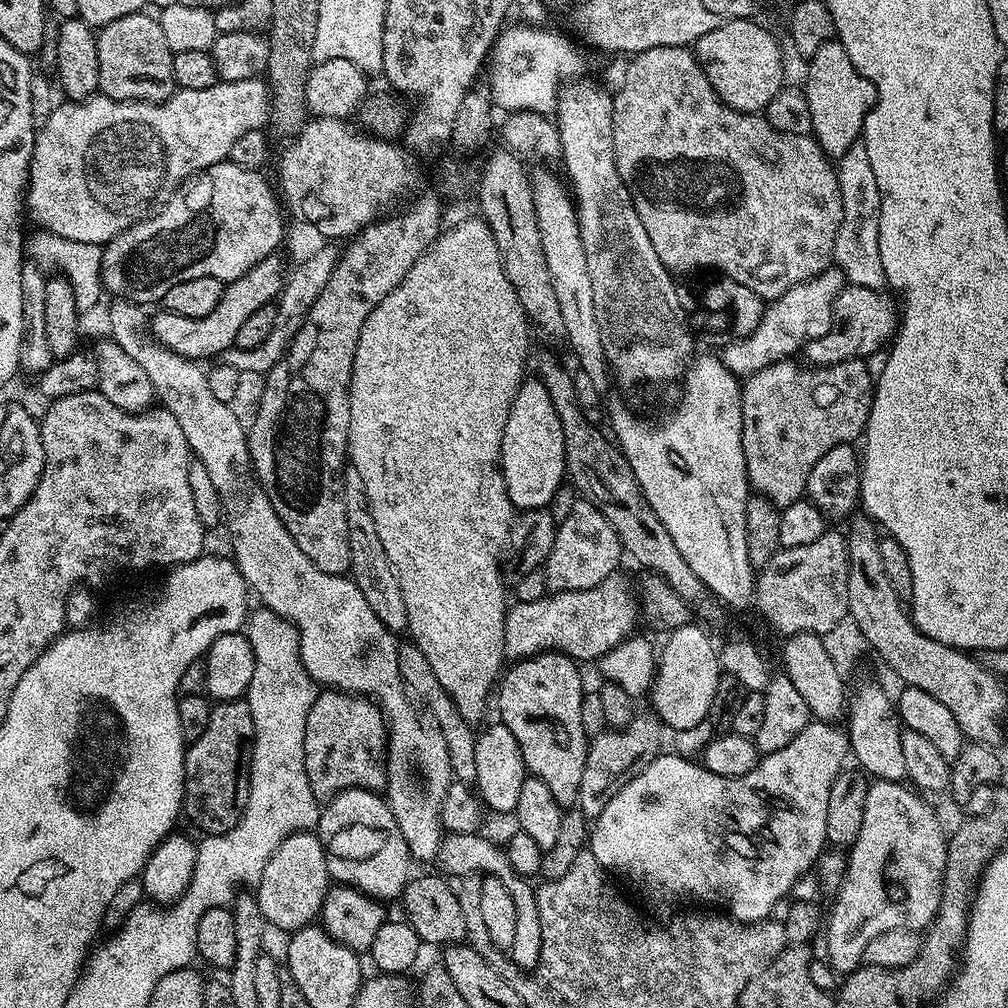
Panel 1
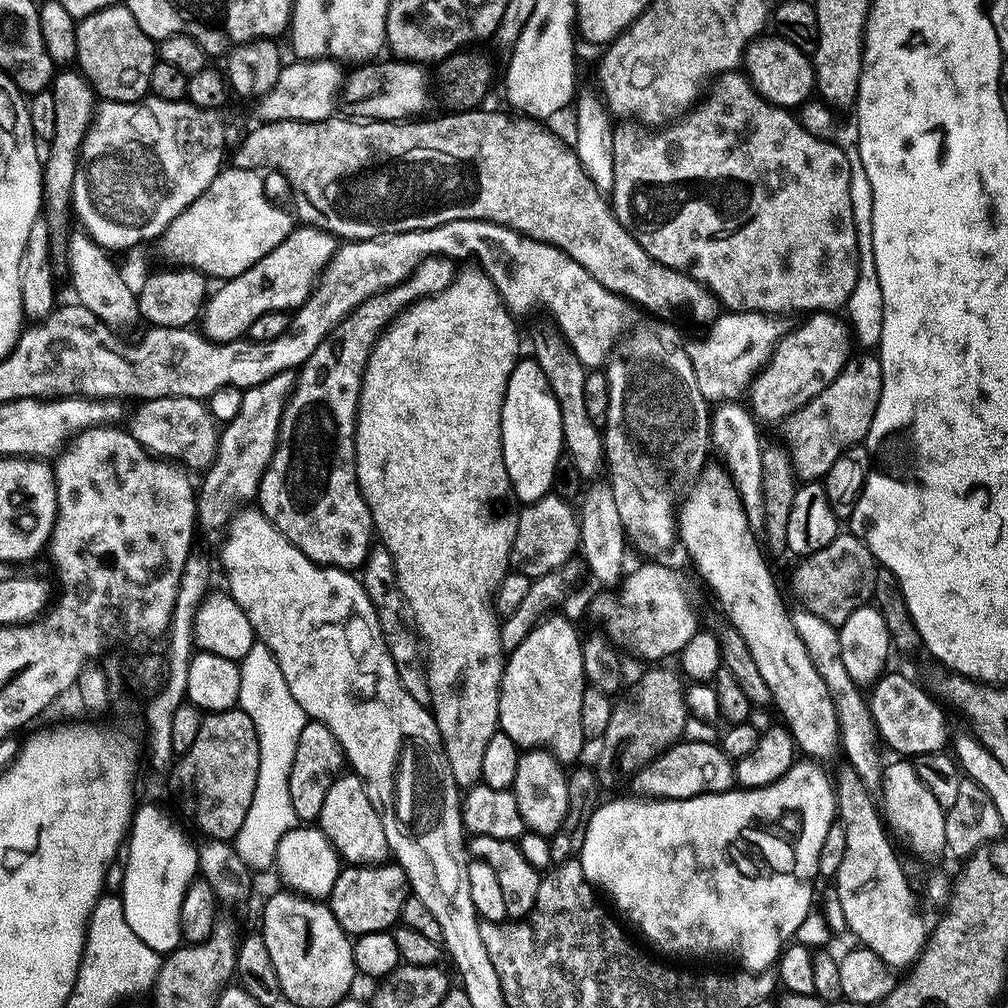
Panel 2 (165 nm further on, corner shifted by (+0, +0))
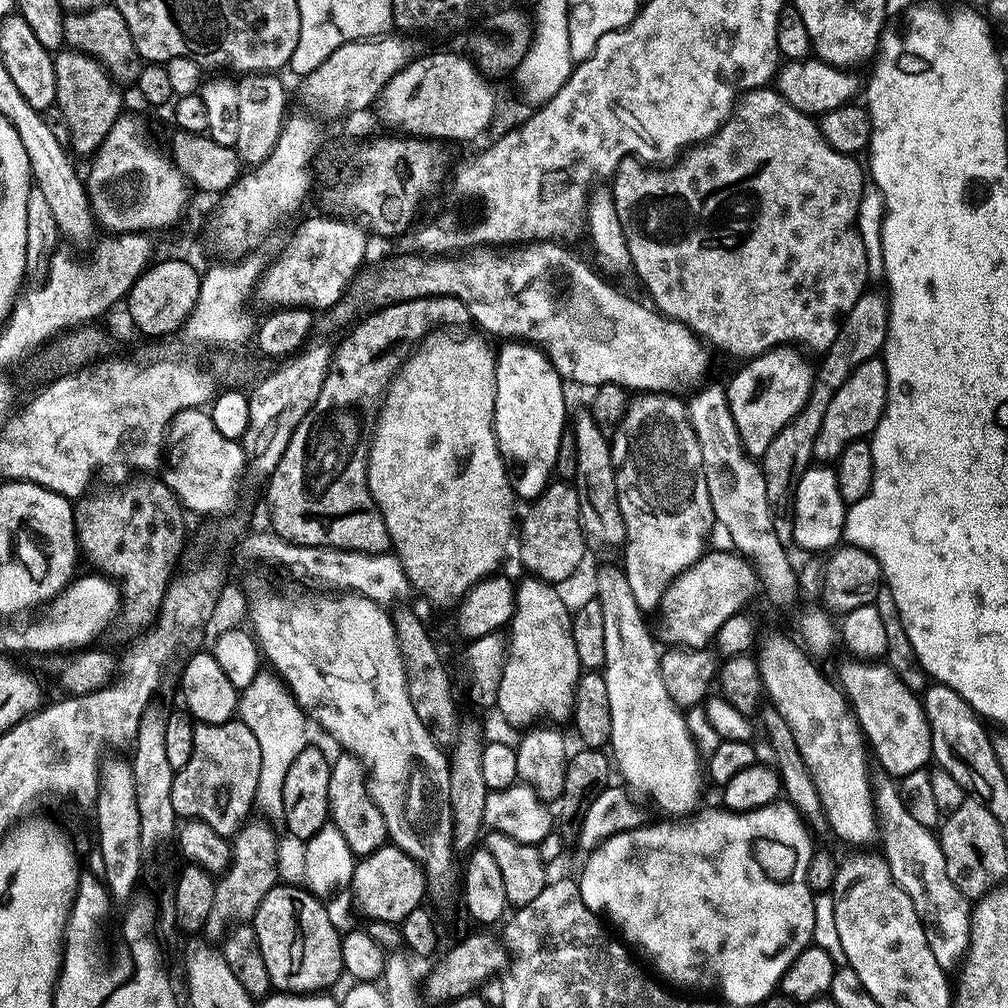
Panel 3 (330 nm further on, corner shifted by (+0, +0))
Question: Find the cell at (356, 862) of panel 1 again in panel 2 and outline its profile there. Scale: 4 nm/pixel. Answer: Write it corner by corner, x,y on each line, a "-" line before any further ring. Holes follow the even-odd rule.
355,774
337,776
330,790
326,790
326,802
322,802
318,828
336,849
339,859
349,865
383,864
389,859
382,818
378,810
374,810
360,777

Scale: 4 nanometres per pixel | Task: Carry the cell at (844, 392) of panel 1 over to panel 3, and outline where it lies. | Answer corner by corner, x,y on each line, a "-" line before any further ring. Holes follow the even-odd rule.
883,359
863,360
848,375
848,380
830,398
830,406
826,406
826,414
822,426
818,430
818,438
812,447
812,455
817,461
832,462
842,454
842,450
850,442
871,437
872,431
884,413
888,401
888,371

